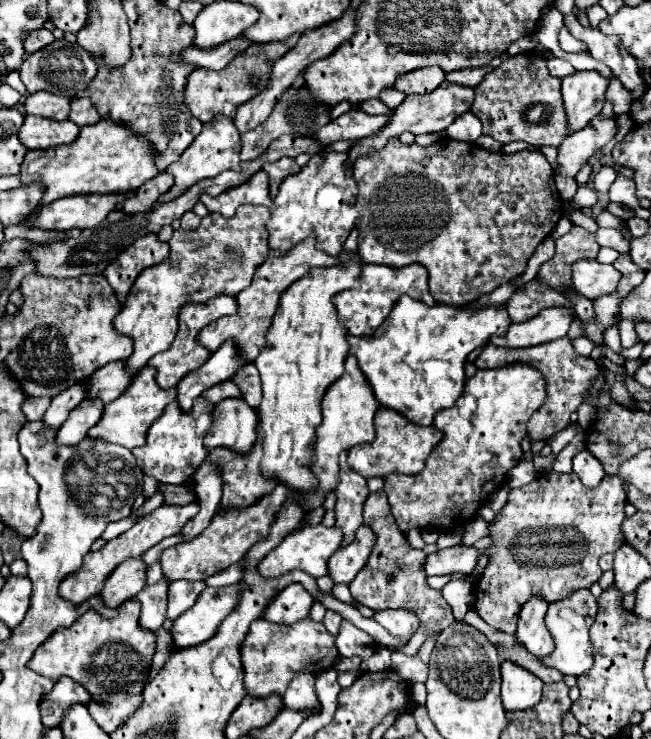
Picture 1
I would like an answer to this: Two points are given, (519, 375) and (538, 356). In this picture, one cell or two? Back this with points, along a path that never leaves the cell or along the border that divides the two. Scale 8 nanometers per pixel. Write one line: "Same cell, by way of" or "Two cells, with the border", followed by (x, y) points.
Two cells, with the border (481, 369), (505, 368), (510, 366), (510, 364), (525, 364), (538, 370), (538, 372), (542, 374), (545, 380), (545, 400), (544, 405), (535, 412)

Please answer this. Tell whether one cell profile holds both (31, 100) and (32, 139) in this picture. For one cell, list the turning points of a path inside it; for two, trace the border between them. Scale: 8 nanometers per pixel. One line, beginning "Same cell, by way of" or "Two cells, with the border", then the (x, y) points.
Two cells, with the border (26, 115), (41, 116), (42, 118), (51, 118), (52, 120), (59, 121), (68, 119)

